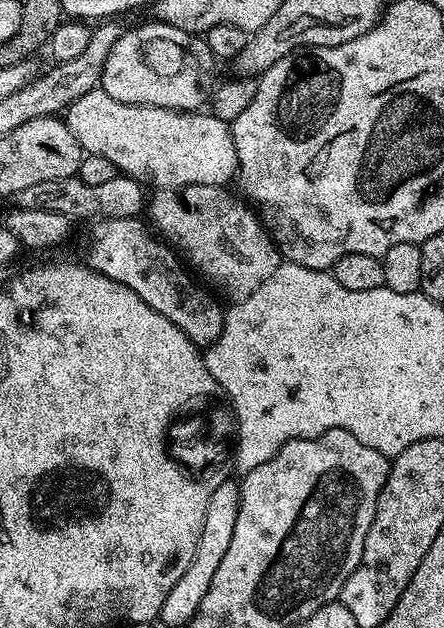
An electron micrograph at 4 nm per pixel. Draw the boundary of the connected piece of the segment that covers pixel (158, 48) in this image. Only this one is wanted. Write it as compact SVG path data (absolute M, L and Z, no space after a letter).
M152 23L141 24L130 32L129 29L122 31L119 42L115 42L115 46L111 46L111 54L107 54L99 85L100 91L124 104L149 104L152 108L173 108L176 112L196 112L204 109L207 97L215 88L215 57L212 50L204 39L195 38L194 33L184 32L165 23Z

